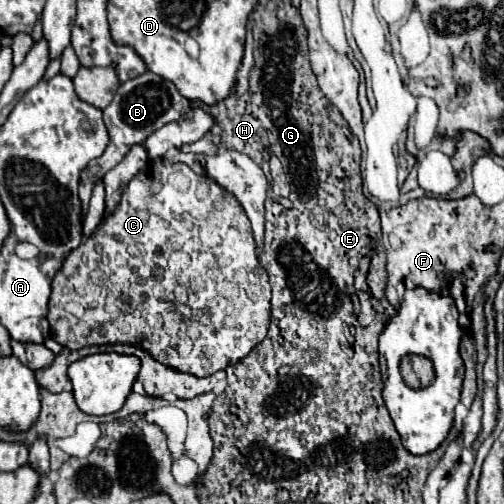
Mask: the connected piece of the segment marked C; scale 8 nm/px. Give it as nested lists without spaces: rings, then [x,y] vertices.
[[[157,161],[133,177],[117,209],[65,259],[53,279],[47,319],[53,339],[67,349],[131,343],[149,349],[157,361],[165,361],[173,369],[207,377],[239,361],[267,337],[269,301],[269,277],[257,259],[249,219],[237,199],[209,177],[193,173],[187,165]]]

